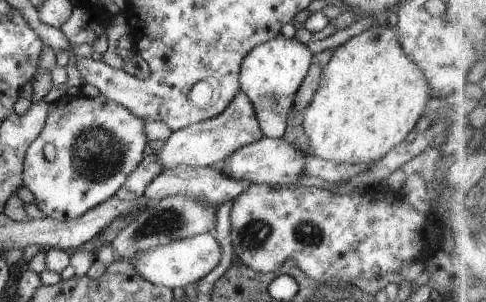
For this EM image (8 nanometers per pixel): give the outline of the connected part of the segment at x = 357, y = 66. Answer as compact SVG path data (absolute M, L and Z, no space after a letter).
M380 24L372 25L370 29L366 29L360 35L356 35L356 37L352 37L343 45L336 47L332 59L323 67L321 85L318 87L316 93L314 93L310 106L302 112L302 126L311 146L311 155L336 164L372 164L384 158L396 145L406 140L408 134L415 129L419 119L429 110L432 105L430 95L431 89L429 88L426 77L418 69L417 65L406 56L406 53L402 51L402 47L396 38L395 29L390 25L387 27L382 27Z

